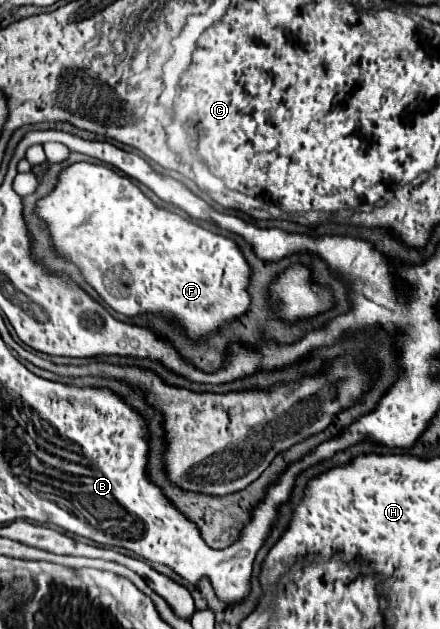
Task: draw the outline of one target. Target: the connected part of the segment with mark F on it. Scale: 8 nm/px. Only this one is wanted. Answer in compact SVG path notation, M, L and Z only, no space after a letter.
M78 162L68 166L56 188L38 202L38 214L48 222L58 252L82 270L86 282L116 312L128 316L142 312L172 316L178 324L184 324L194 340L198 340L200 336L218 330L228 318L244 314L250 304L246 292L250 266L230 238L204 230L170 210L154 206L154 202L146 198L130 178L120 176L104 164Z

